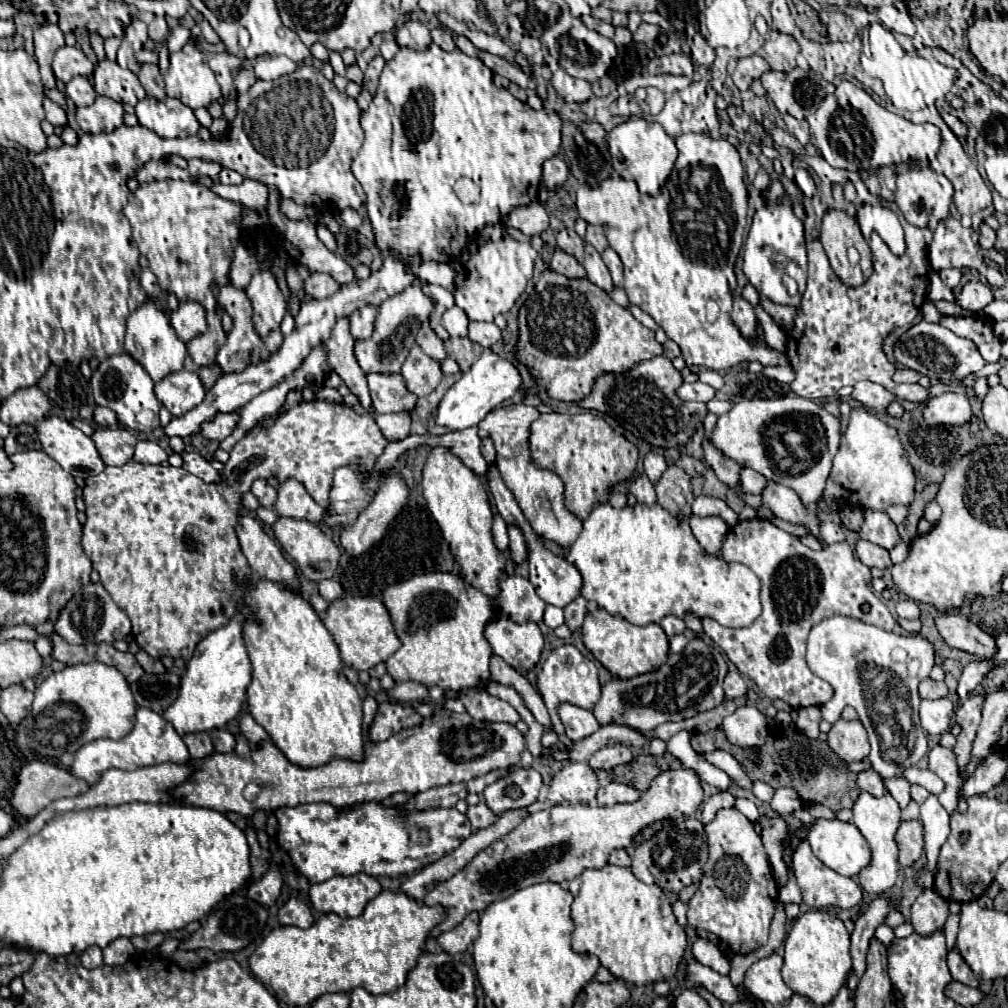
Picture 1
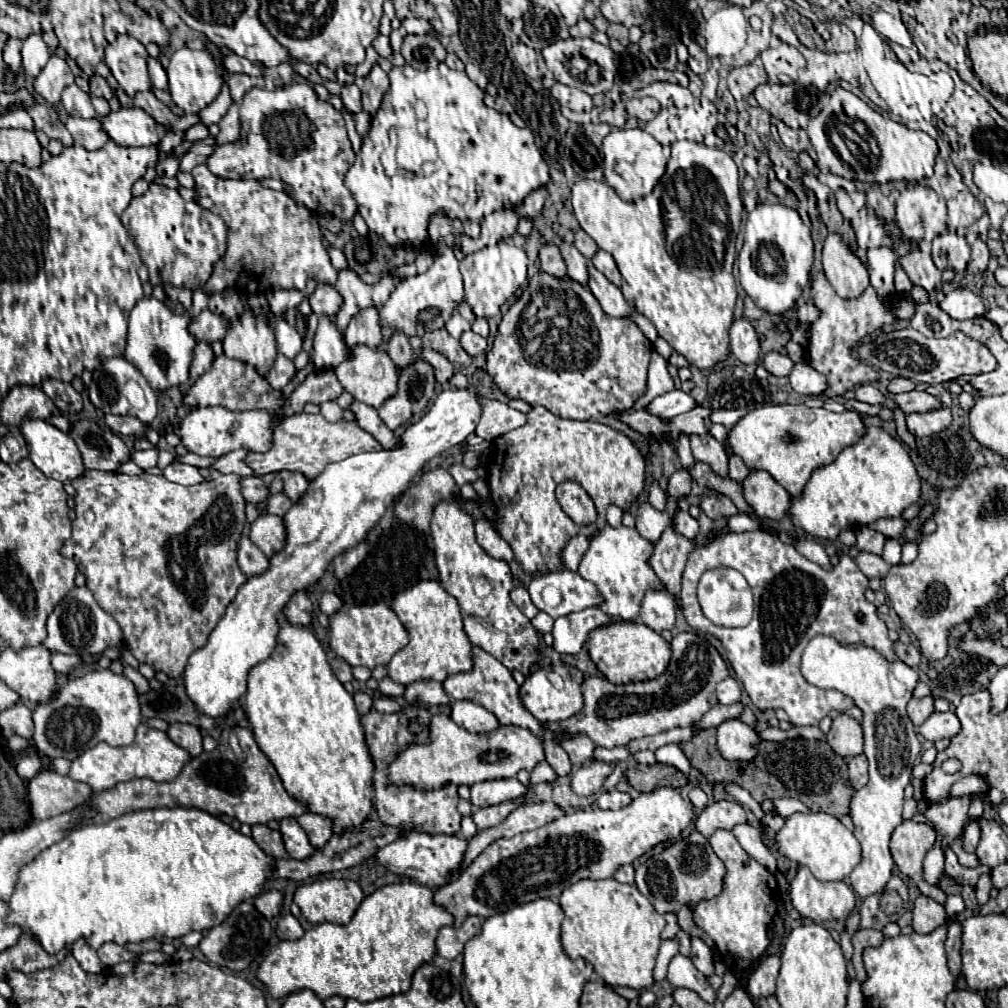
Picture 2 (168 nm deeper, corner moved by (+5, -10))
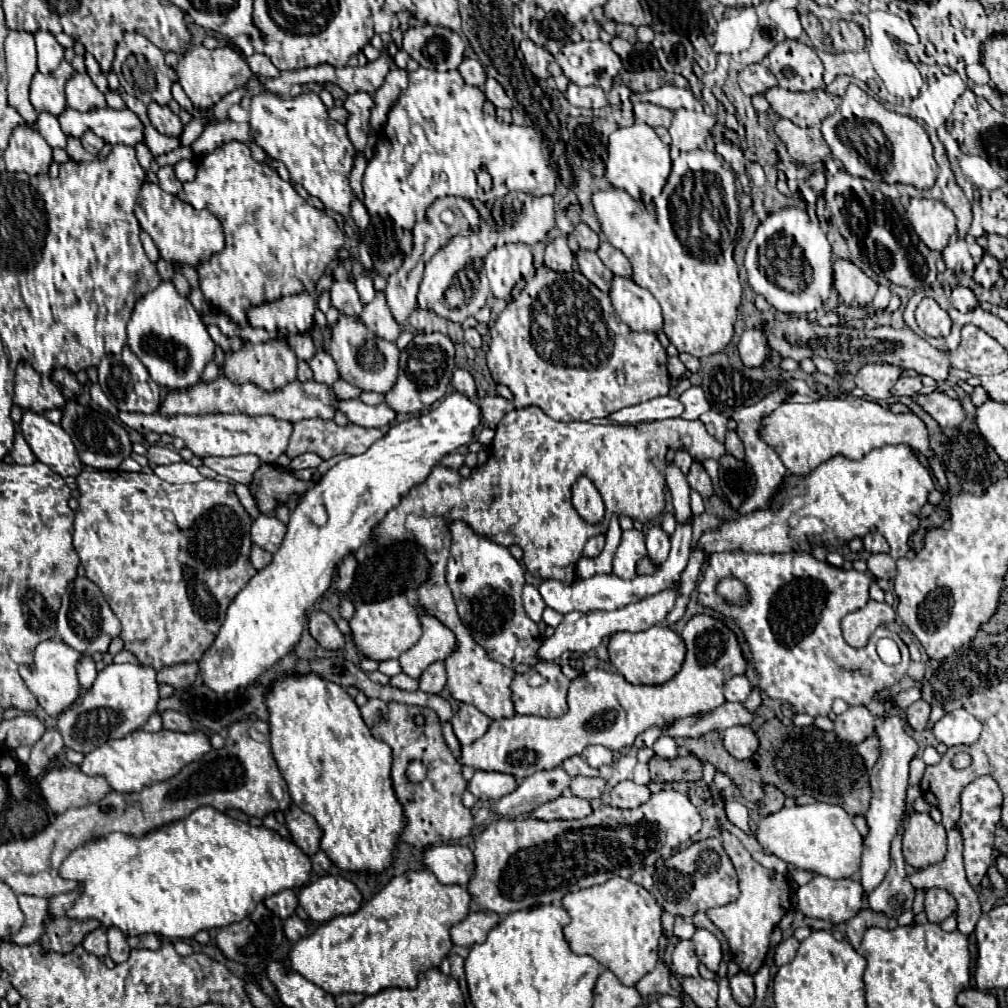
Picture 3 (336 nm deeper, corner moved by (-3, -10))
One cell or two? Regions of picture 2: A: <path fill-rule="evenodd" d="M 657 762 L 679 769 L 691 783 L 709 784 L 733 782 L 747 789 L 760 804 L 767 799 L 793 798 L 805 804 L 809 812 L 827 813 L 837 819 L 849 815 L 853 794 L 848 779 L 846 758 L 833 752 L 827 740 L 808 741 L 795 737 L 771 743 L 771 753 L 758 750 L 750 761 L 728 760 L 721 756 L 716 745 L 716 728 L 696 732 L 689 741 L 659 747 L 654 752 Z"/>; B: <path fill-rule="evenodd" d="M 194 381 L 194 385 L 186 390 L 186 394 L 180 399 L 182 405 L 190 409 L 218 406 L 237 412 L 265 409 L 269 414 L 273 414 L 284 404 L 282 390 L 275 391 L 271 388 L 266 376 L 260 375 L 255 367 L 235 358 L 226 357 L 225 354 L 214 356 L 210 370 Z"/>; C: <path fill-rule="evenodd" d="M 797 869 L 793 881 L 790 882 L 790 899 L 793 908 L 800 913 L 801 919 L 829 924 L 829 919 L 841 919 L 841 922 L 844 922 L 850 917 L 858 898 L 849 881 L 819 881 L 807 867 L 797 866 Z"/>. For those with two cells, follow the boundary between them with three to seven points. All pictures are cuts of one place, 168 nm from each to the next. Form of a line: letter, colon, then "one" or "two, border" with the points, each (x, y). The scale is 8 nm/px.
A: two, border (679, 744), (678, 746), (686, 758), (702, 773), (707, 781)
B: one
C: one

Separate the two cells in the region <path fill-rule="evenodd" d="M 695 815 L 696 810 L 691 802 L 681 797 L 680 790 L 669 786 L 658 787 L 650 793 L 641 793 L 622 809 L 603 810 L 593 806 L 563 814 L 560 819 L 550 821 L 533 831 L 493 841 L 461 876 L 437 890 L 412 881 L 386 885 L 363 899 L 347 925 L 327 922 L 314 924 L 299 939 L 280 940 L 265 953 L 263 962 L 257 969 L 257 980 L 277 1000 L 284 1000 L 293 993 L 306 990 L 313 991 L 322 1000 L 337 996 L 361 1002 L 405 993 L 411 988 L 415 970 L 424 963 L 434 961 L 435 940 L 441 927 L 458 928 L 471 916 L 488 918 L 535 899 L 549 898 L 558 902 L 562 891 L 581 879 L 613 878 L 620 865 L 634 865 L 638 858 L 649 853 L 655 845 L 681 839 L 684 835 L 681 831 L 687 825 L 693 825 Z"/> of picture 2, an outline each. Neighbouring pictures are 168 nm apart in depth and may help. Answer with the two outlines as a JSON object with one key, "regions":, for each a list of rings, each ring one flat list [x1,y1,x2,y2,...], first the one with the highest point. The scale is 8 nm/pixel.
{"regions":[[[669,786,658,787,650,793,641,793,622,809,603,810,593,806,563,814,560,819,550,821,533,831,493,841,461,876,434,890,433,899,435,905,443,907,453,915,455,928,461,927,471,916,488,918,535,899,549,898,558,902,562,891,577,881,613,878,620,865,634,865,638,858,649,853,655,845,681,839,684,835,681,831,687,825,693,825,695,815,696,810,691,802,681,797,680,790]],[[412,881,377,889,363,899,347,925,314,924,303,937,280,940,269,948,257,969,257,980,277,1000,306,990,322,1000,337,996,361,1002,405,993,415,970,434,961,438,931,454,926,453,915,435,905,433,896,430,887]]]}

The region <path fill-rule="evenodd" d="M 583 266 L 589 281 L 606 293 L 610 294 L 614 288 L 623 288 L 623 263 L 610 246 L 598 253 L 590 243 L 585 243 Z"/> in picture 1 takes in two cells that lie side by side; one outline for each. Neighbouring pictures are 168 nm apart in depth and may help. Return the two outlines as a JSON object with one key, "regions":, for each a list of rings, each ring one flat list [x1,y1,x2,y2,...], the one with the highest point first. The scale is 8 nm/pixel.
{"regions":[[[585,243,583,266,590,282,608,294,614,290,615,285,611,273,604,264,601,253,598,253,590,243]],[[609,246,601,253,601,257,611,273,615,288,623,288,625,277,623,275,623,263,618,253]]]}

